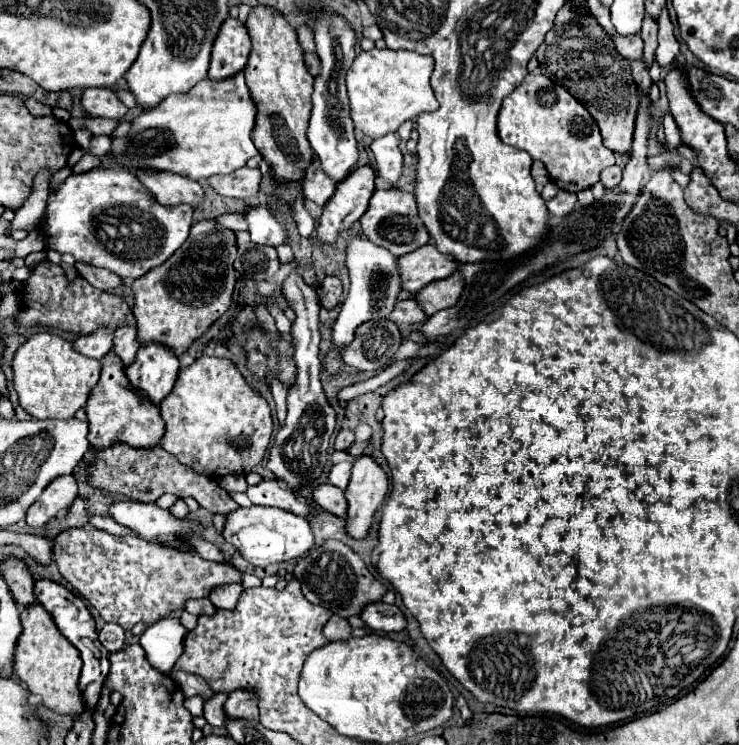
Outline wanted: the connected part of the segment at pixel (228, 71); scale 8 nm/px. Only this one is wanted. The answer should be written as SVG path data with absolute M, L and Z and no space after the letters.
M227 18L219 30L211 52L211 80L227 80L247 66L251 40L247 28L237 18Z

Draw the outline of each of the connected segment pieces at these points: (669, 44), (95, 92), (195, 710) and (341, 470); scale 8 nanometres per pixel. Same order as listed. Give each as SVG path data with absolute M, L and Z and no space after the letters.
M663 8L663 14L659 14L657 24L659 24L659 46L657 46L655 56L657 56L657 62L661 66L667 66L667 64L675 62L675 58L679 54L679 42L677 42L675 34L673 34L675 26L671 24L667 8Z
M87 88L81 96L81 106L89 116L123 118L127 114L127 106L119 100L115 90L107 88Z
M191 696L191 698L185 698L185 708L193 714L193 716L201 716L203 714L203 698L199 696Z
M339 462L339 464L335 464L331 468L331 472L329 472L329 482L333 486L345 490L347 484L349 484L349 478L351 478L351 466L353 466L351 462Z

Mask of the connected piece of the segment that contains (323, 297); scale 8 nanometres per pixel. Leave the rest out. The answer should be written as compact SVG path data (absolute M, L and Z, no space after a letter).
M329 276L325 278L321 284L319 284L319 304L325 308L325 310L333 310L339 302L341 302L341 294L343 294L343 286L341 286L341 280L335 278L335 276Z

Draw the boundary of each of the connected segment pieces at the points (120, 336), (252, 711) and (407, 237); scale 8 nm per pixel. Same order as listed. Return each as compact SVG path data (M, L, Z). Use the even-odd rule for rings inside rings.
M125 326L125 328L115 330L111 352L115 352L115 356L121 358L121 362L123 362L125 368L131 366L131 362L135 360L137 350L139 350L139 342L137 342L137 336L135 334L137 334L137 330L131 328L131 326Z
M235 690L233 694L229 694L227 702L225 702L225 716L227 718L245 718L245 720L253 720L257 718L257 702L255 696L249 690Z
M395 188L375 190L375 194L371 196L371 202L369 202L369 208L361 216L359 222L361 222L361 232L365 238L375 242L377 246L387 248L395 256L409 254L429 242L429 234L427 234L427 230L423 230L423 224L417 218L417 204L415 204L415 196L411 192L401 192Z

